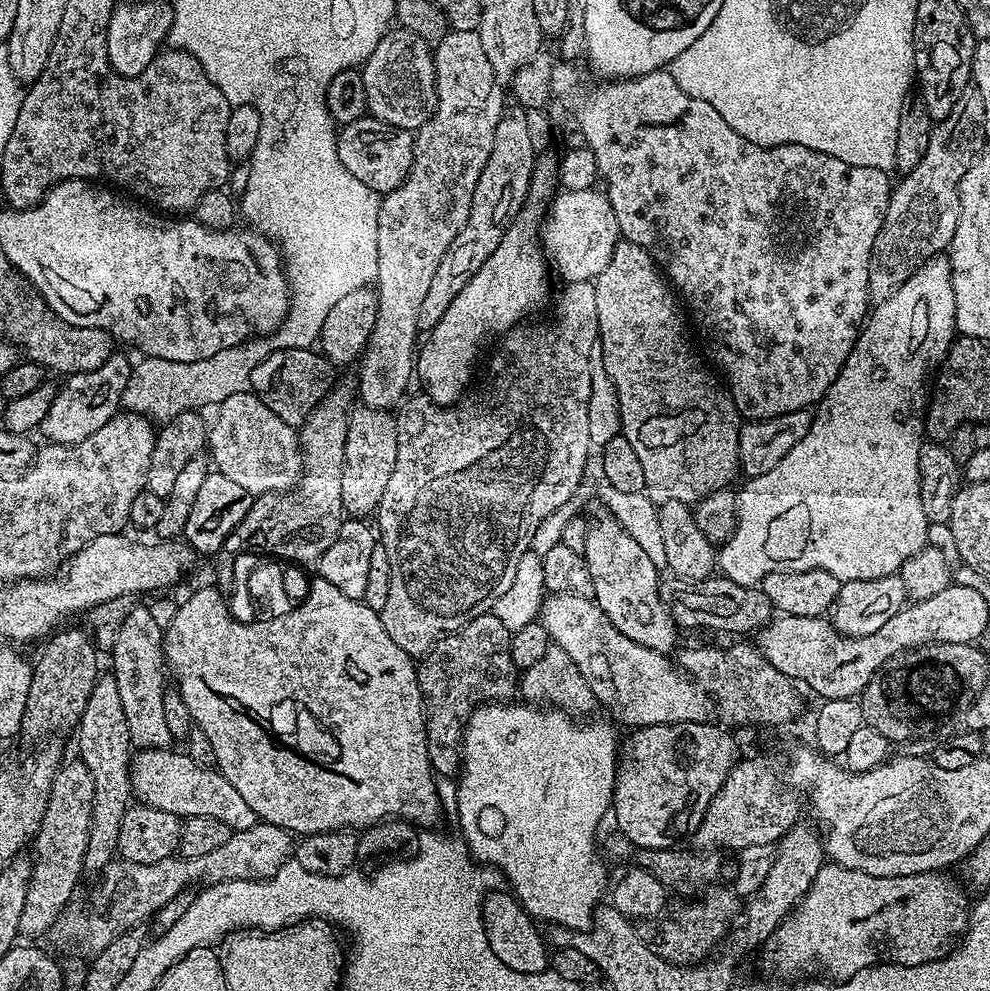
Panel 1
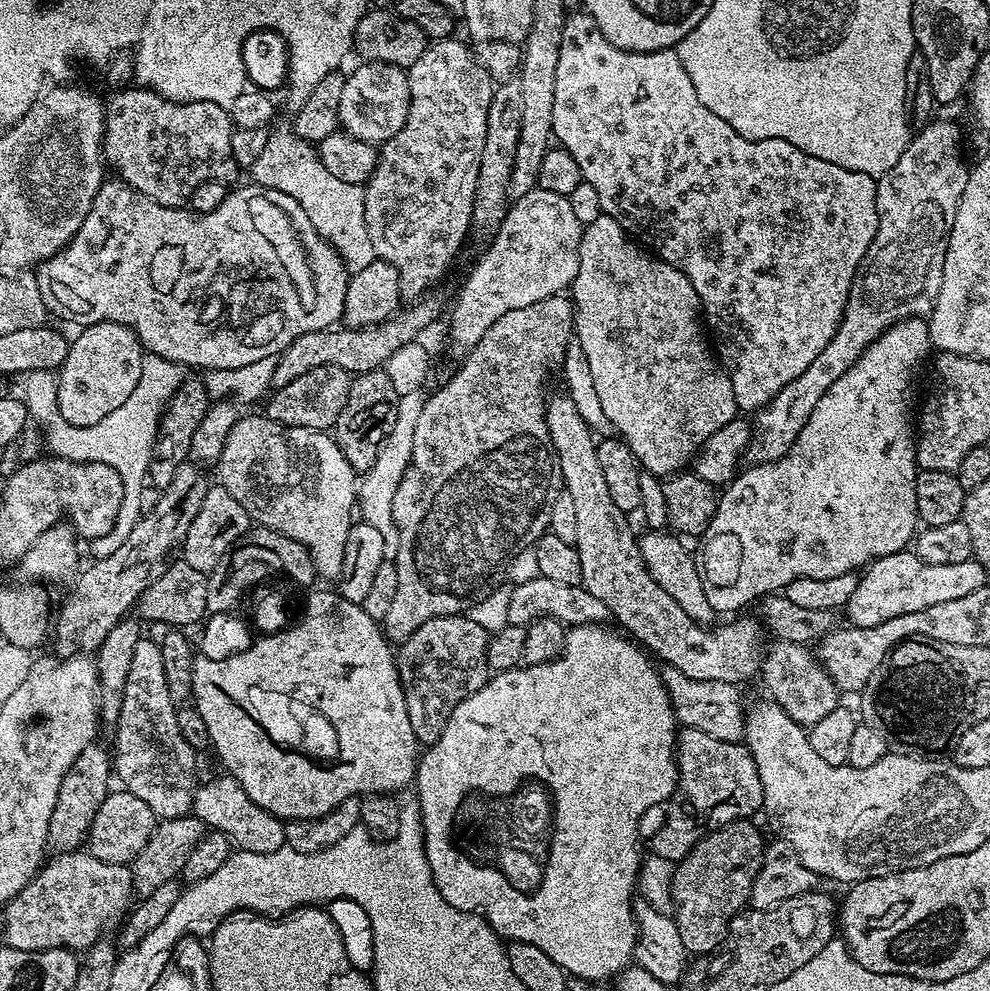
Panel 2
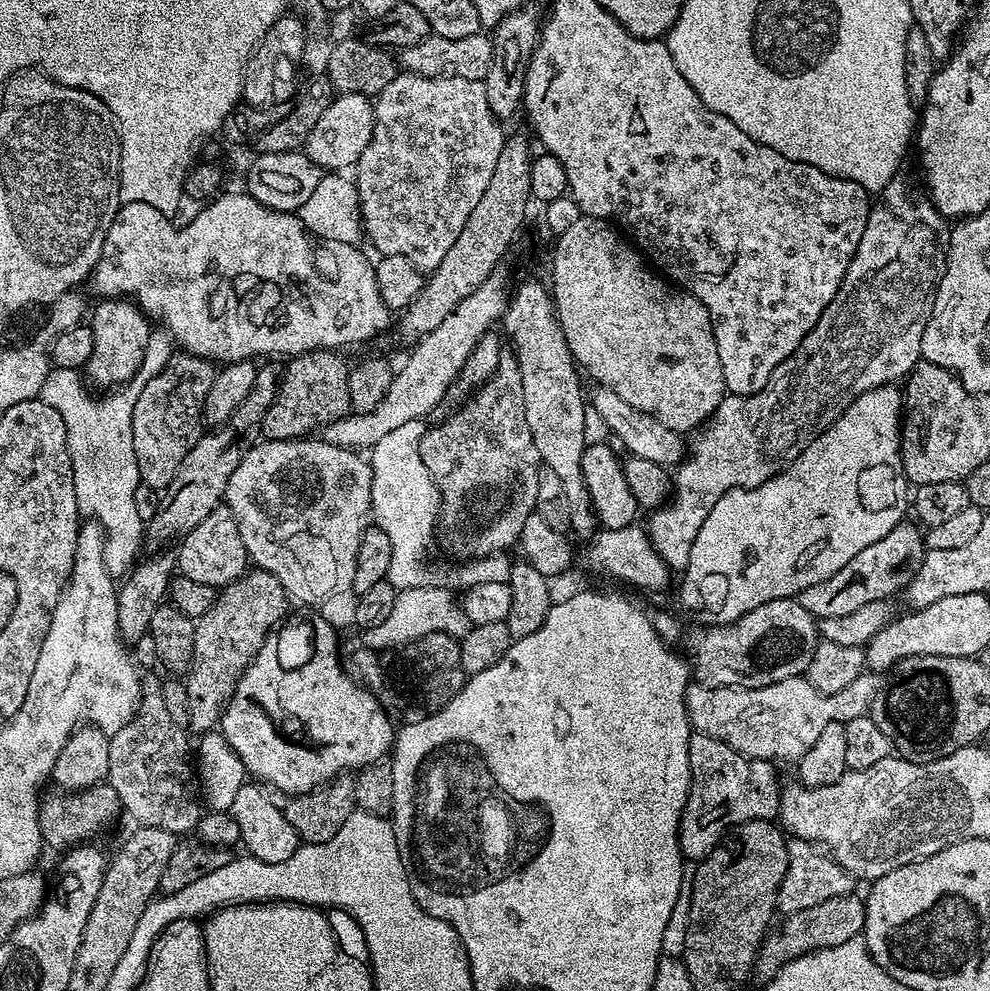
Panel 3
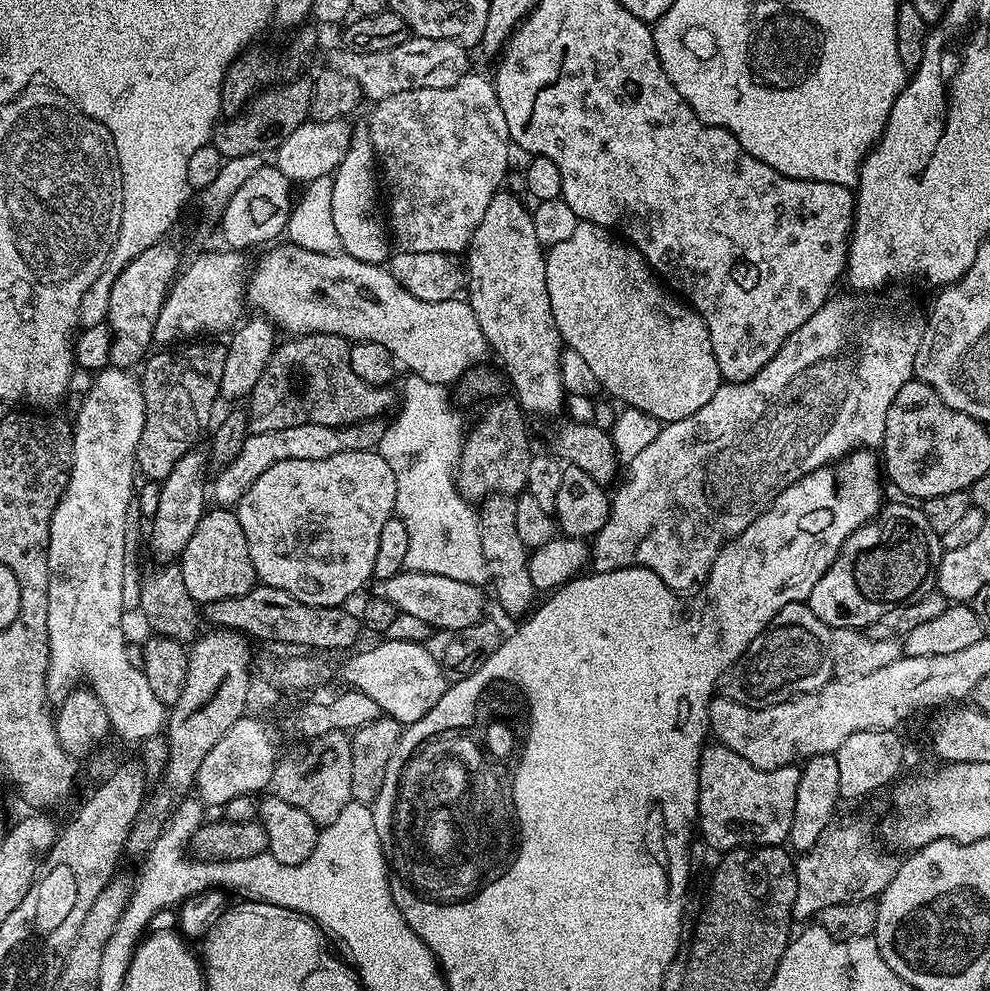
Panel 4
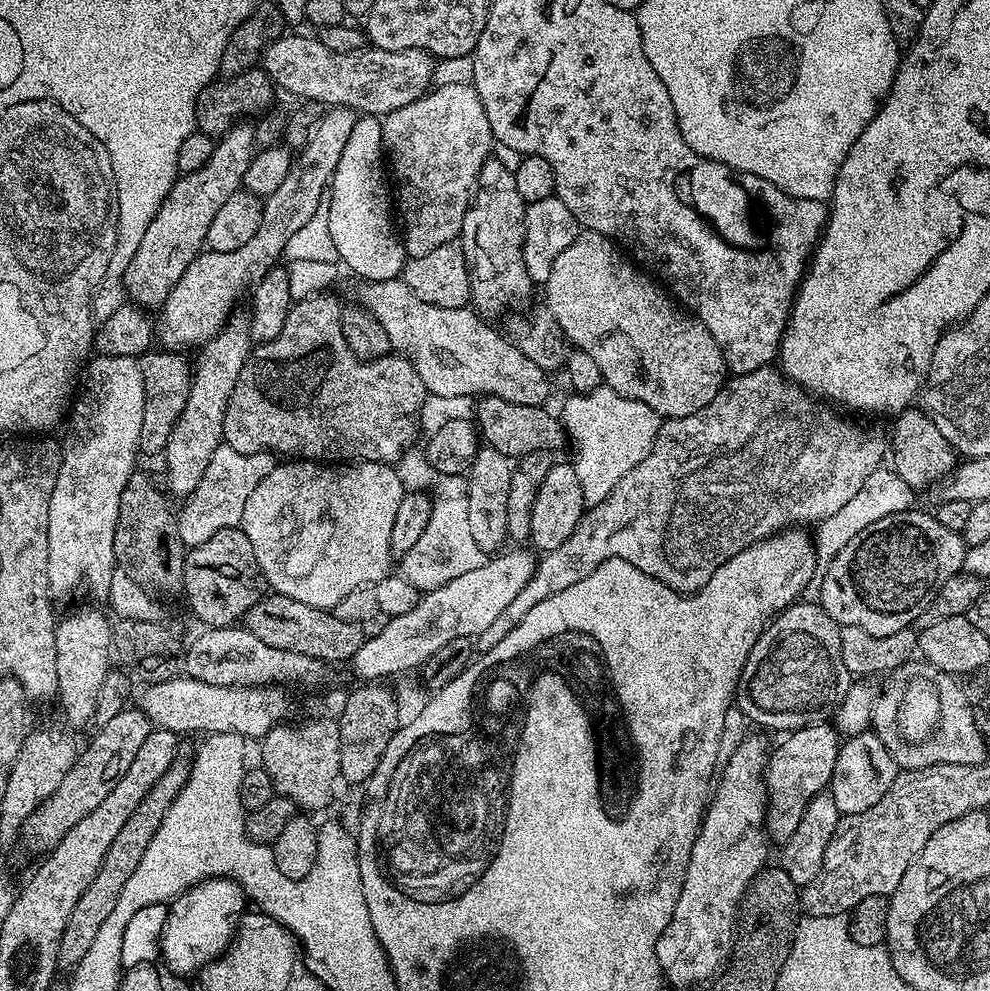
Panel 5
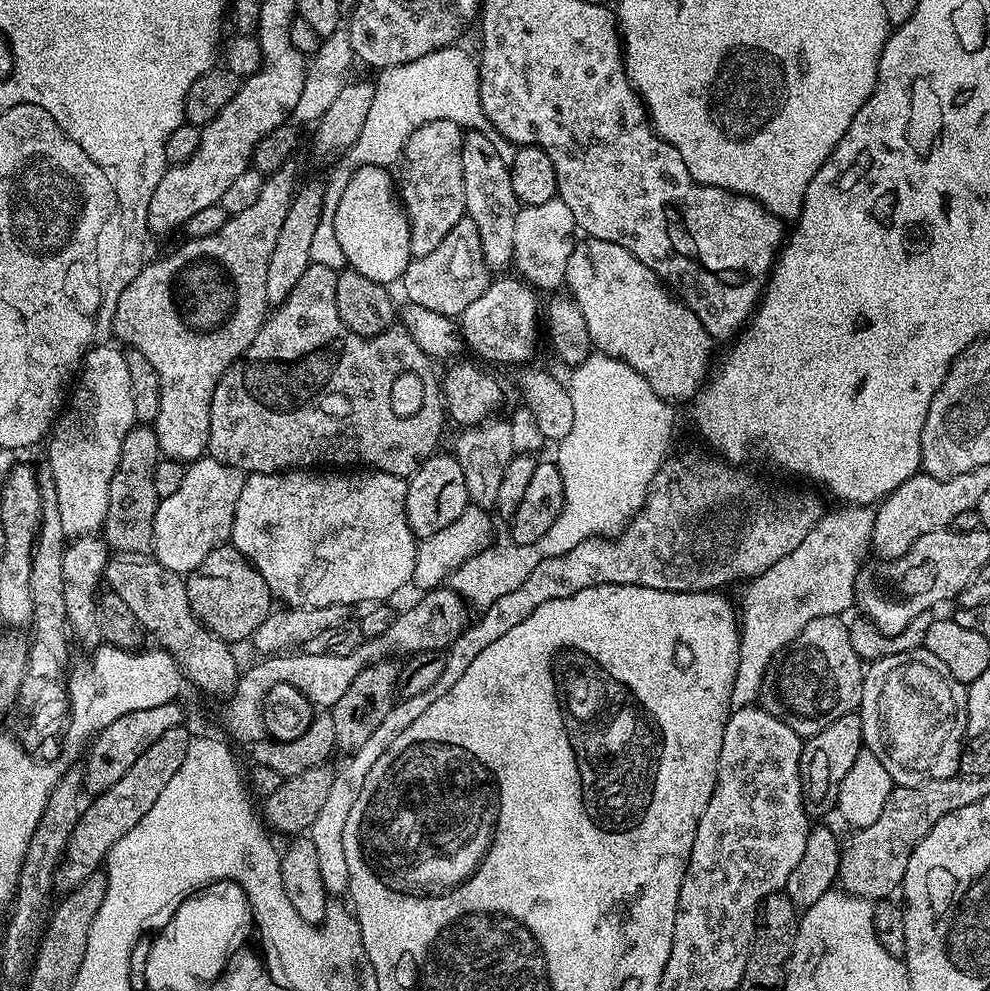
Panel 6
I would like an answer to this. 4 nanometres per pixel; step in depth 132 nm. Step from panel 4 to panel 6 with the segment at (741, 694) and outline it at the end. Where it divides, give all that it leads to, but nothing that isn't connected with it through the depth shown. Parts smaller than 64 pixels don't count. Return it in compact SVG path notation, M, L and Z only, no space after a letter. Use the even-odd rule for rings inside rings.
M840 616L815 618L783 655L769 665L758 704L774 714L774 718L786 722L790 730L807 738L859 709L864 673L860 656L850 646L848 624Z

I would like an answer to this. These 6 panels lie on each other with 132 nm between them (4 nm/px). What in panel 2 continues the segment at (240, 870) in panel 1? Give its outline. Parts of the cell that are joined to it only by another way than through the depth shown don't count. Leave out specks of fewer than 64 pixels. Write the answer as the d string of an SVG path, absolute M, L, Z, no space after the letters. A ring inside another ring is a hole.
M87 850L62 852L41 867L35 878L24 887L13 900L3 905L4 940L3 943L14 950L41 952L51 948L70 948L83 953L94 946L105 935L107 928L115 929L127 917L133 907L134 889L132 869L126 864L111 864L94 858Z

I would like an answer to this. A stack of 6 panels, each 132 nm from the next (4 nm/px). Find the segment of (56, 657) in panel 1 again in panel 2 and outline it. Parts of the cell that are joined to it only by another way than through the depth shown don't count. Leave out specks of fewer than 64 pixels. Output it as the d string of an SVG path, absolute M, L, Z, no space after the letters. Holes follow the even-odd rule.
M191 462L181 464L180 469L174 474L174 482L170 482L170 486L166 486L157 495L160 497L157 498L156 505L145 516L143 513L137 519L134 530L130 530L126 542L122 542L122 546L118 546L118 550L114 550L114 554L101 560L93 559L92 565L85 572L83 569L75 577L74 583L71 585L71 587L73 586L72 593L65 598L60 613L57 616L55 613L54 616L54 636L56 632L57 648L55 651L61 657L96 653L102 646L102 642L106 642L106 634L110 634L110 630L114 630L114 626L118 626L118 622L133 611L140 595L150 586L154 586L154 582L158 582L158 578L162 578L162 574L166 574L170 561L175 557L172 555L175 552L177 555L178 549L183 545L186 530L190 530L190 522L194 522L198 509L202 507L202 498L206 498L208 493L210 481L200 472L203 471Z

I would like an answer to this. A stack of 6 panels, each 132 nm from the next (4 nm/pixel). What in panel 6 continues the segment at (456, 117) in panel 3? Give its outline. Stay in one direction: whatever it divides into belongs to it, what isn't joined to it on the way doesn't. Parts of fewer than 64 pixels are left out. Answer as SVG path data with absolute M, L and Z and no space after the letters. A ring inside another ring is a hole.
M451 120L426 122L410 134L404 147L404 177L398 180L398 195L408 213L410 250L413 257L430 254L438 242L454 230L454 222L465 216L466 190L462 178L462 142L464 132Z

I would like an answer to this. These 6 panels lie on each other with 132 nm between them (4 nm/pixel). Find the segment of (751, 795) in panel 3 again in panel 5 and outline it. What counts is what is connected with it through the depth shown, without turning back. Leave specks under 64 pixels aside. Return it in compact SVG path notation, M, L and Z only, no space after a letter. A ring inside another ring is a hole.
M821 722L799 728L783 737L780 748L773 747L764 770L764 784L768 787L766 805L766 831L777 845L783 846L798 830L810 798L825 791L832 783L834 762L838 762L838 750L842 737L831 723Z

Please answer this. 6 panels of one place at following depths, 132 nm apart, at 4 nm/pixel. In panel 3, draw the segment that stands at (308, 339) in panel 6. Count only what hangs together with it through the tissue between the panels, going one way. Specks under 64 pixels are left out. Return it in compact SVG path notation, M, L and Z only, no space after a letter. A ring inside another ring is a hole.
M321 350L318 352L303 352L301 356L291 357L282 372L280 388L276 392L274 402L264 419L263 435L270 440L295 440L307 437L315 430L322 430L330 422L340 420L352 412L352 399L350 398L350 382L348 381L349 361L340 357L336 350Z

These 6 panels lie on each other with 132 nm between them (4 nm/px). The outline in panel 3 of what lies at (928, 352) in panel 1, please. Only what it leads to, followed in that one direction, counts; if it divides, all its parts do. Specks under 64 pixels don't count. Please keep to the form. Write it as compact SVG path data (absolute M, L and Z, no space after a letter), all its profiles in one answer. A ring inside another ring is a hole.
M885 386L870 390L856 398L827 430L821 432L819 436L815 436L804 447L802 454L798 454L798 458L794 458L794 462L783 468L774 478L762 482L762 486L757 488L731 488L729 492L722 494L722 498L718 498L718 502L714 502L710 514L706 514L706 522L702 522L702 530L698 530L698 538L694 538L694 542L690 546L688 567L682 572L684 585L680 588L681 606L690 615L697 616L700 619L697 621L701 625L733 624L738 618L742 618L742 614L746 614L766 602L796 598L799 597L802 590L806 590L806 586L826 582L826 578L838 574L838 570L842 570L842 566L846 566L846 562L850 562L850 558L862 554L862 550L866 550L866 546L874 546L874 542L886 538L886 534L890 534L890 530L894 530L902 523L905 519L904 511L909 511L910 508L910 481L904 475L900 457L900 426L903 411L904 397L899 387Z

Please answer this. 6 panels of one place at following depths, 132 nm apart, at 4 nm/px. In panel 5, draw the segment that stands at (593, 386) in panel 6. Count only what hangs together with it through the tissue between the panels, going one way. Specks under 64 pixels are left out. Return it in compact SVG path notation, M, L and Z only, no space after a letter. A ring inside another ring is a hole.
M607 386L570 396L564 404L562 423L567 439L576 443L574 467L578 482L582 482L585 505L601 504L614 486L618 486L618 482L622 482L622 478L650 454L662 418L650 410L650 406L626 398Z

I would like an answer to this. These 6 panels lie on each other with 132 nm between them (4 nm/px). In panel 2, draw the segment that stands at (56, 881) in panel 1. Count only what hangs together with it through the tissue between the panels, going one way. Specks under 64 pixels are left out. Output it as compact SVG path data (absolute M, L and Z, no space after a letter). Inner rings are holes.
M96 742L88 744L86 750L74 758L74 766L66 770L66 778L62 778L62 786L58 786L58 802L54 802L48 827L47 847L53 853L75 852L87 841L94 814L98 814L98 806L108 797L108 779L113 779L114 764L109 753L107 756L98 745Z

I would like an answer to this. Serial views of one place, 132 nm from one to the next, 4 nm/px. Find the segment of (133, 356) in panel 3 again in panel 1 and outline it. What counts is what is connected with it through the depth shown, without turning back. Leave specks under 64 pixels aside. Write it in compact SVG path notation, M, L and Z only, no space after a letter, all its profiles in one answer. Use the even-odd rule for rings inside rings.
M113 354L102 366L89 372L73 372L68 380L56 389L56 396L50 402L50 410L46 410L46 418L42 418L38 432L45 437L45 441L54 444L77 444L94 430L102 430L106 422L115 416L122 404L122 397L126 390L126 382L130 378L133 365L126 357Z

